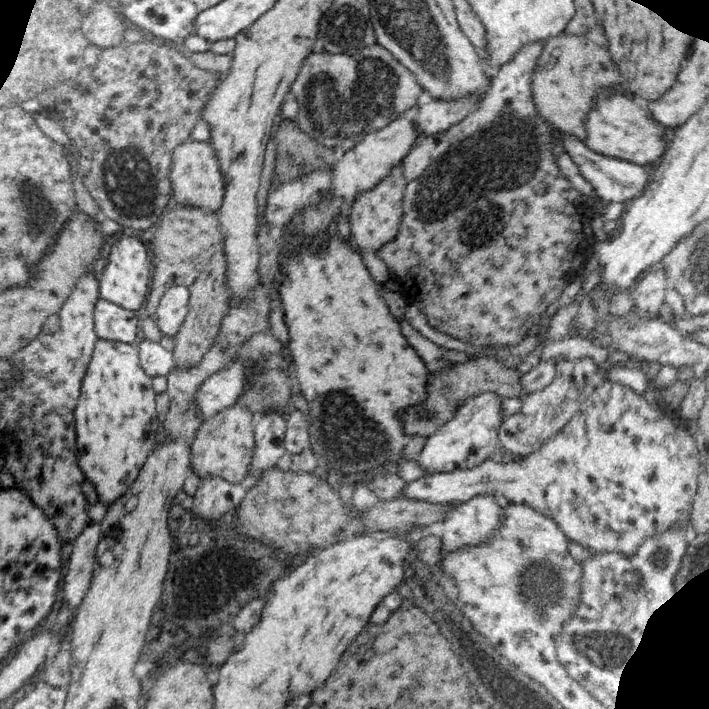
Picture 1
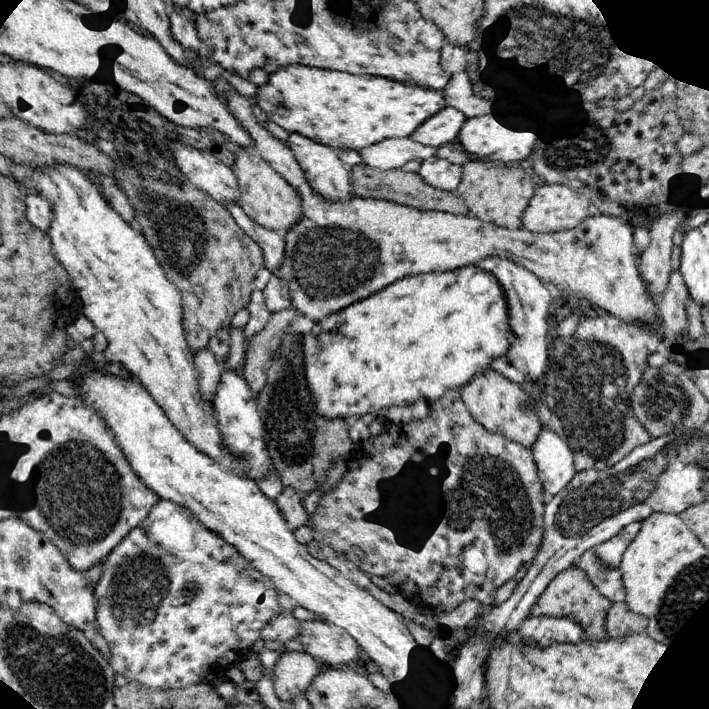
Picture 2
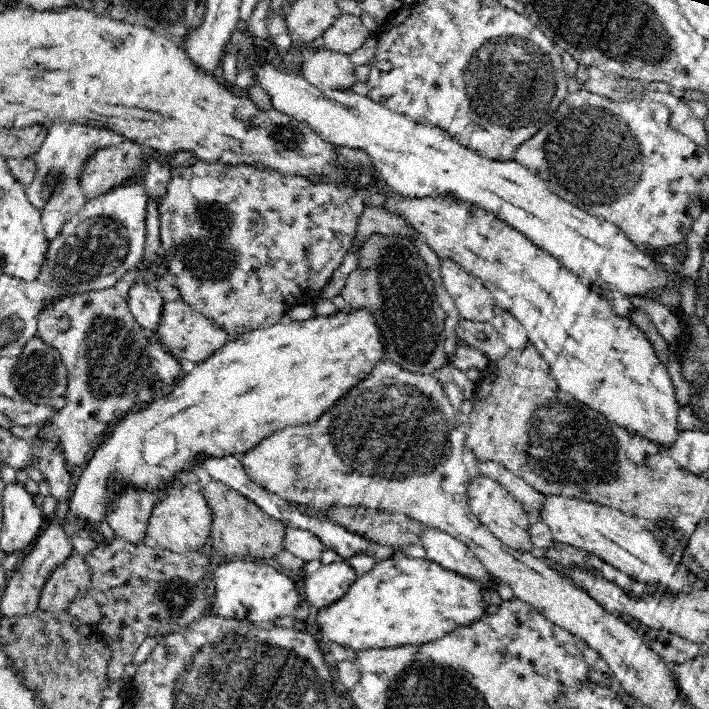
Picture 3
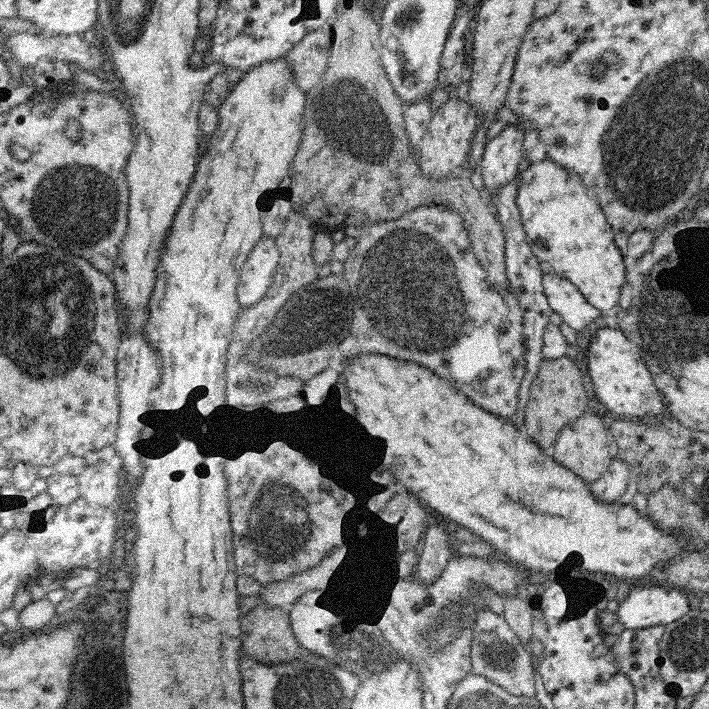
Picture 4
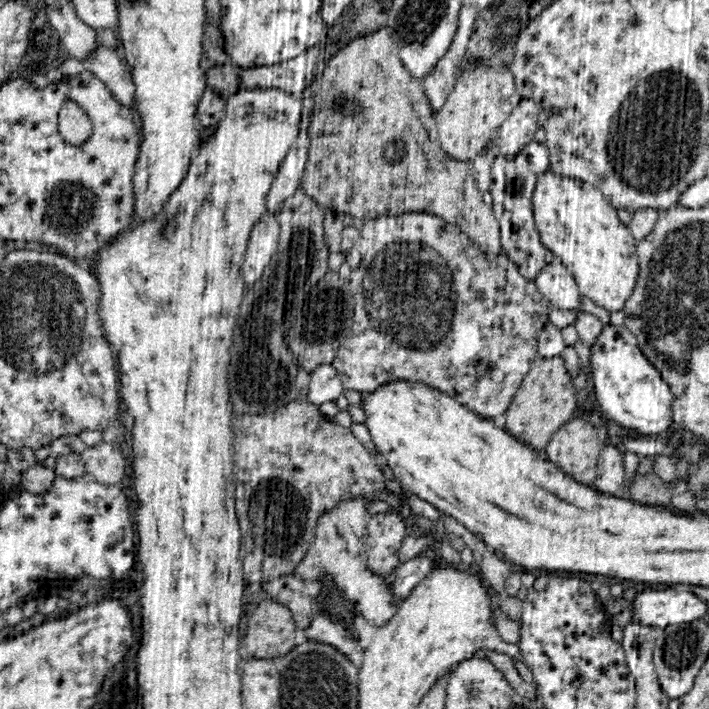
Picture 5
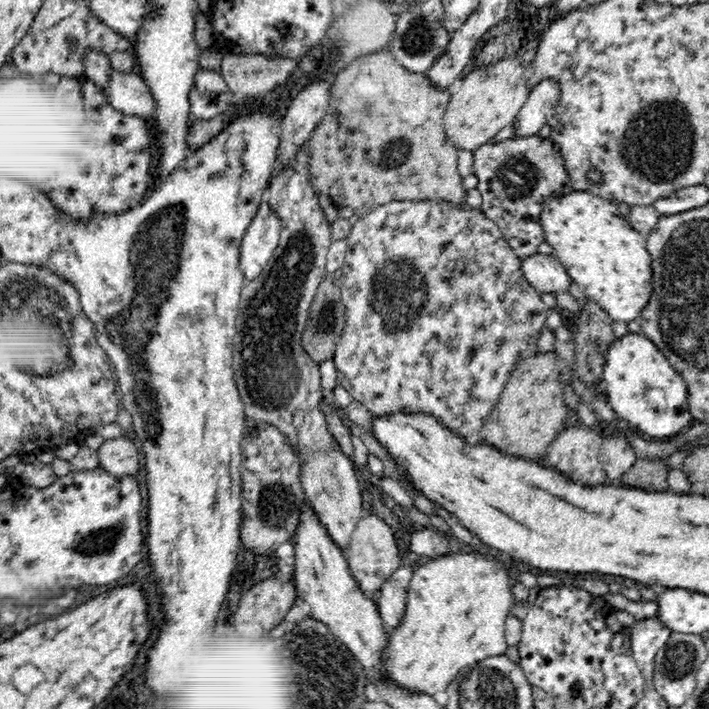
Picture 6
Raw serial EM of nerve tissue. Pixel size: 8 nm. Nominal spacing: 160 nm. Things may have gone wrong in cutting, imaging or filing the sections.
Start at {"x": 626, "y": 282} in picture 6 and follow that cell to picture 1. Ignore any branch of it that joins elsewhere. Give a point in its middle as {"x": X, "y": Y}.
{"x": 116, "y": 416}

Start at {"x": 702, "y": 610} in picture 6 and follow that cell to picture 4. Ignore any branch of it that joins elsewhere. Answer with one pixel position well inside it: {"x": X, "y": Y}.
{"x": 644, "y": 607}

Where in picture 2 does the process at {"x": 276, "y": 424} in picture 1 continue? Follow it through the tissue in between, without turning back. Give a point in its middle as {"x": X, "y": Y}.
{"x": 272, "y": 243}

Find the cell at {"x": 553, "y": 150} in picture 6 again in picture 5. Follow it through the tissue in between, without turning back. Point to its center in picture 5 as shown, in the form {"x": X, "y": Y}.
{"x": 512, "y": 179}

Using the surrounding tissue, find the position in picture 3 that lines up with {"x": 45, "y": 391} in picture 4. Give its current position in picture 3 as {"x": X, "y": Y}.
{"x": 448, "y": 56}

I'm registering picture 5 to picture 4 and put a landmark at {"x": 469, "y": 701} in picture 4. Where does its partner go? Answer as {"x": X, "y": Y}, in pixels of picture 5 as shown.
{"x": 462, "y": 691}

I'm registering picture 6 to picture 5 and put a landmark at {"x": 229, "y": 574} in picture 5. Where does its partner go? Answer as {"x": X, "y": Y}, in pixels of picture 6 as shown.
{"x": 227, "y": 564}

